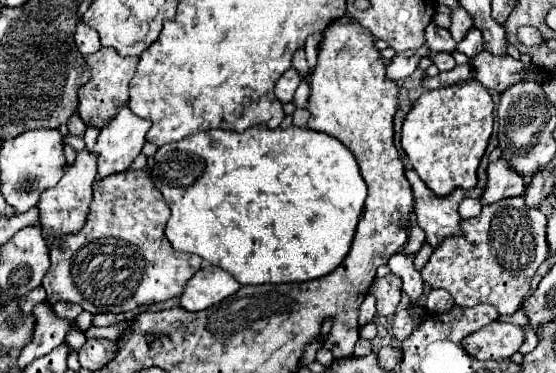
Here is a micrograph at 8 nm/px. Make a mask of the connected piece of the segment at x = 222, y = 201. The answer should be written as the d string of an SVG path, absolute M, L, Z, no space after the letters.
M252 126L244 132L228 132L228 130L212 130L212 132L196 132L192 136L186 136L178 142L168 142L160 146L154 154L154 168L152 168L152 182L164 196L164 200L170 206L170 220L166 224L166 238L178 252L190 252L198 254L200 258L208 260L210 264L230 272L240 284L284 284L284 282L308 282L320 276L326 276L336 266L342 264L344 256L350 250L354 230L358 224L358 218L364 208L366 200L366 182L360 176L360 168L352 152L334 136L310 130L310 128L298 128L290 126L286 130L282 128L264 128Z

